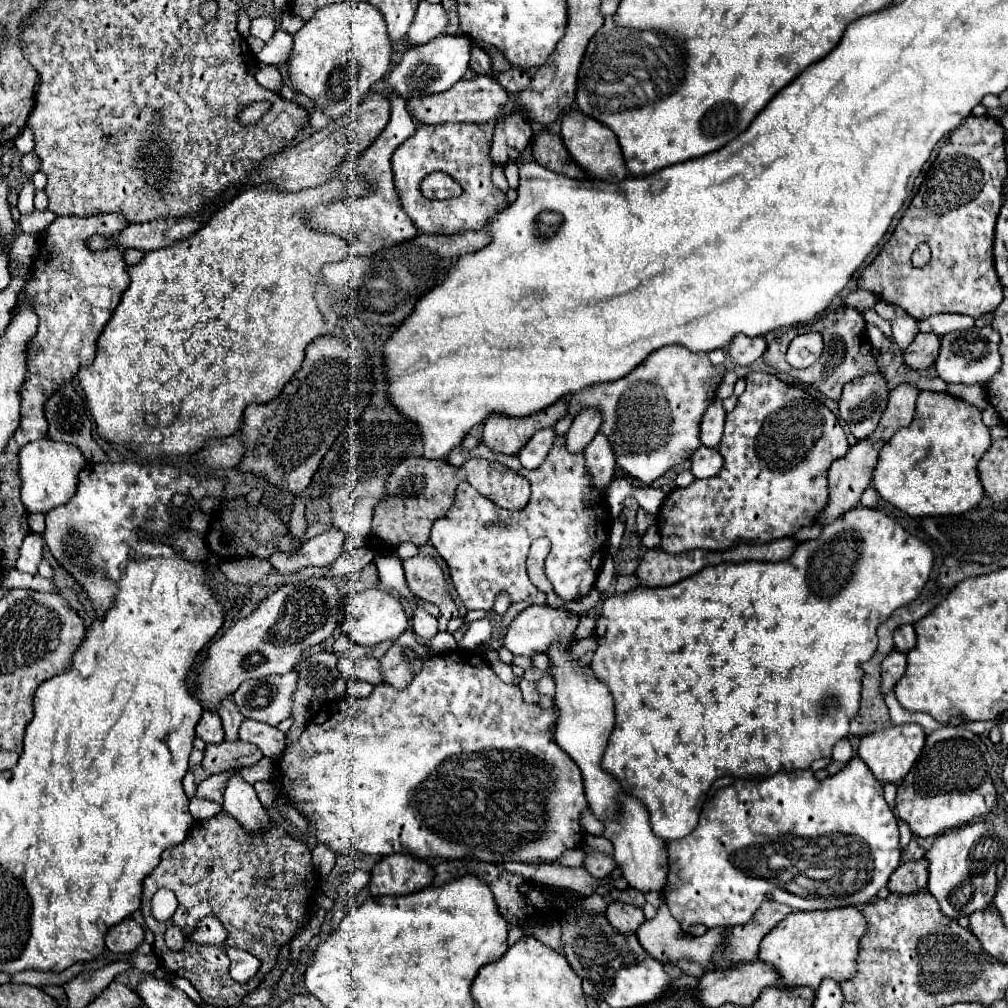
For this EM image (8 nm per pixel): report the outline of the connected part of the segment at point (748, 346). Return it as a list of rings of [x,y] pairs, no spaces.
[[[737,335],[729,345],[729,355],[737,365],[751,365],[755,359],[759,359],[767,349],[767,343],[763,337],[759,339],[747,339],[745,335]]]

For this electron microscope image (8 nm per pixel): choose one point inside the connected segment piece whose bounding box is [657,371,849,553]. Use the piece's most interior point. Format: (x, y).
(774, 479)

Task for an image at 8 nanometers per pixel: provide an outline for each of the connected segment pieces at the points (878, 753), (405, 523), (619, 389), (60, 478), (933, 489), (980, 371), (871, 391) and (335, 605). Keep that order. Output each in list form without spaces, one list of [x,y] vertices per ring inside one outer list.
[[[905,723],[897,727],[887,727],[883,731],[873,731],[865,735],[859,743],[859,757],[867,763],[867,767],[879,777],[883,783],[901,783],[903,777],[911,771],[913,763],[917,761],[923,745],[925,745],[925,729],[917,723]]]
[[[411,457],[399,463],[387,479],[387,499],[375,507],[371,543],[385,547],[397,547],[403,541],[415,543],[417,547],[425,545],[433,523],[451,509],[451,503],[455,503],[455,489],[463,479],[465,473],[445,459],[431,461],[425,457]]]
[[[669,345],[653,351],[641,365],[637,365],[631,375],[625,375],[623,379],[599,383],[585,387],[573,395],[569,395],[569,415],[577,417],[579,411],[587,407],[595,407],[603,415],[601,433],[609,439],[611,449],[619,445],[621,449],[615,449],[615,463],[621,469],[625,477],[637,479],[645,485],[651,485],[655,479],[659,479],[669,469],[681,465],[685,459],[691,457],[691,451],[695,451],[699,441],[699,421],[705,413],[705,409],[713,403],[715,391],[725,375],[725,367],[711,365],[707,359],[707,353],[691,353],[683,345]]]
[[[39,439],[27,443],[19,451],[19,477],[21,477],[21,501],[29,513],[47,513],[63,503],[75,493],[77,473],[83,469],[87,459],[79,451],[79,447],[53,441],[53,439]]]
[[[921,391],[913,423],[899,429],[881,449],[873,487],[885,501],[911,517],[959,515],[979,505],[985,495],[977,463],[989,447],[991,433],[975,405],[949,393]]]
[[[971,327],[965,331],[947,333],[941,339],[941,351],[935,361],[935,369],[945,383],[965,383],[965,385],[981,385],[985,387],[995,373],[1001,369],[1001,353],[999,353],[999,333],[993,327]]]
[[[865,375],[847,383],[839,401],[841,419],[849,425],[857,439],[871,435],[879,423],[879,417],[887,405],[887,381],[883,375]]]
[[[311,577],[307,581],[287,583],[279,591],[267,595],[251,615],[239,619],[209,647],[197,685],[203,709],[217,709],[219,701],[247,679],[289,673],[305,651],[331,637],[345,601],[347,599],[341,597],[331,577]]]

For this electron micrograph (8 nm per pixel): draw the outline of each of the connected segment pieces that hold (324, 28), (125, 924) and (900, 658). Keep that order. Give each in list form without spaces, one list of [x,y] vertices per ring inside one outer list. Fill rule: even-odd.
[[[343,1],[321,7],[293,35],[289,79],[299,93],[307,95],[331,119],[341,117],[369,93],[371,85],[389,71],[393,45],[387,35],[383,13],[371,3]]]
[[[123,919],[105,935],[105,945],[111,953],[131,953],[143,943],[143,929],[133,919]]]
[[[891,651],[891,655],[887,655],[887,659],[883,659],[881,667],[883,667],[881,695],[887,695],[889,691],[893,691],[895,683],[899,681],[899,677],[903,677],[905,667],[907,667],[907,655],[903,655],[899,651]]]

